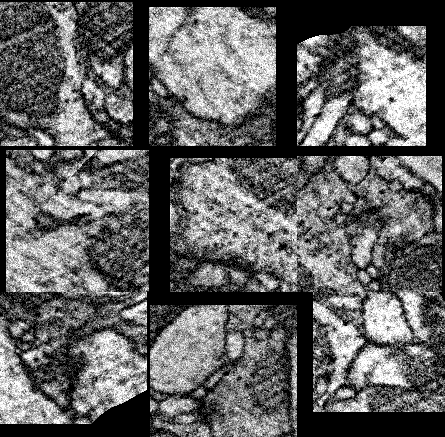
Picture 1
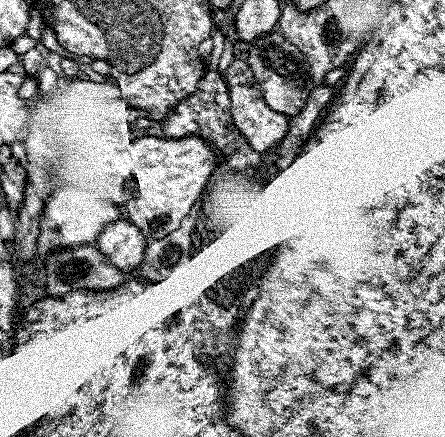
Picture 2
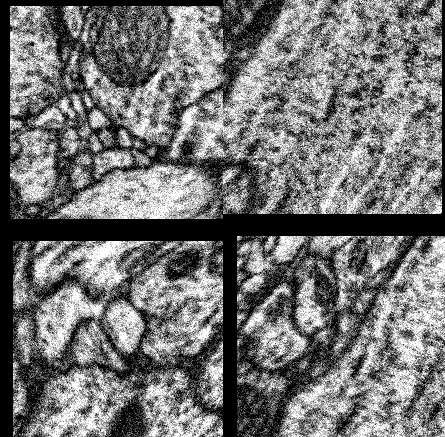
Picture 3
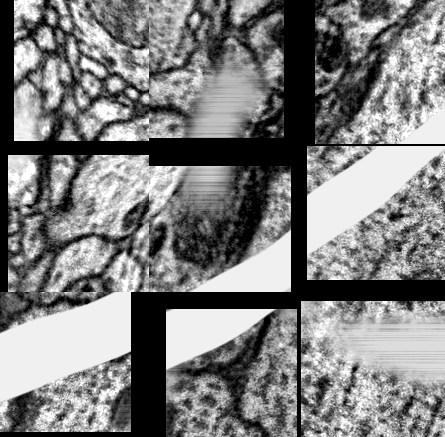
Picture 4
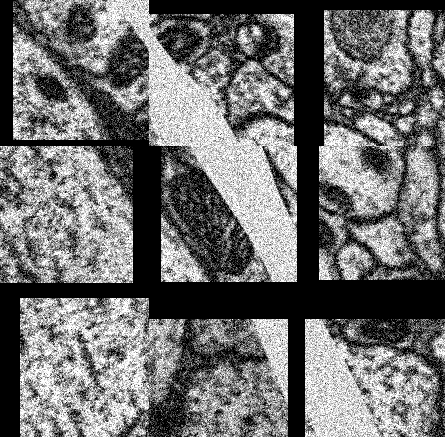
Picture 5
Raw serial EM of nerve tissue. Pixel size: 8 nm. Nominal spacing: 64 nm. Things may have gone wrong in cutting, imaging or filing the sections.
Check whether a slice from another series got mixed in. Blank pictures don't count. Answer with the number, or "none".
1

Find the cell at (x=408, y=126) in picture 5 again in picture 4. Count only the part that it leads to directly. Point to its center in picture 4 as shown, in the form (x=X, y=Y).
(x=72, y=52)

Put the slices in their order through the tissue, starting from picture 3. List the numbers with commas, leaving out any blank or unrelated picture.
3, 4, 2, 5

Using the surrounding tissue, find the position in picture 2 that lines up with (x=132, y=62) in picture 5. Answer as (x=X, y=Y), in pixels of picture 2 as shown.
(x=292, y=70)

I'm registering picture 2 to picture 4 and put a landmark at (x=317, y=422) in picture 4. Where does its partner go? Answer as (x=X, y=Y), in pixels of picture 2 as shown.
(x=319, y=436)

